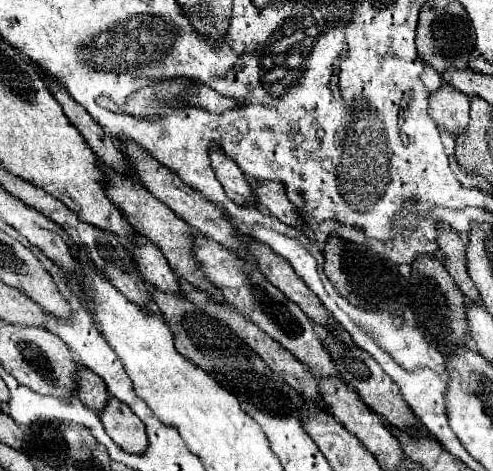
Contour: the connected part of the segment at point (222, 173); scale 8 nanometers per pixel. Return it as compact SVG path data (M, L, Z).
M217 143L211 145L209 155L211 155L211 167L215 171L215 177L221 181L227 197L239 205L253 205L255 199L251 193L251 185L247 177L239 171L237 163L227 159L227 155L223 155L223 149Z

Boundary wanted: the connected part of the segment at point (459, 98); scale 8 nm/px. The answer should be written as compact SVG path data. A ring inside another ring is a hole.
M441 85L429 95L429 115L447 131L459 135L469 123L469 99L453 85Z

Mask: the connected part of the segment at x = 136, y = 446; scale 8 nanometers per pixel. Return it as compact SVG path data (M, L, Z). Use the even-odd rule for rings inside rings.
M109 397L99 419L107 431L107 435L123 447L127 453L143 453L147 447L145 425L137 419L137 415L119 399Z

